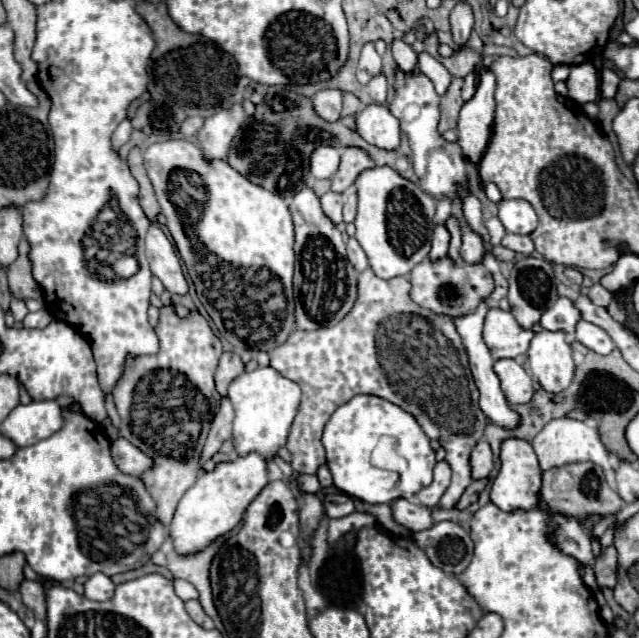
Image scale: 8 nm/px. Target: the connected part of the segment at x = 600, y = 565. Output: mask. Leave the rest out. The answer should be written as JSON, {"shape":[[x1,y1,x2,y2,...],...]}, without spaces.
{"shape":[[607,547,595,561,593,565,593,573,595,573,595,579,597,579,597,585,599,587,609,587,613,589,615,587,615,573,617,573,617,553,615,553,615,547]]}

